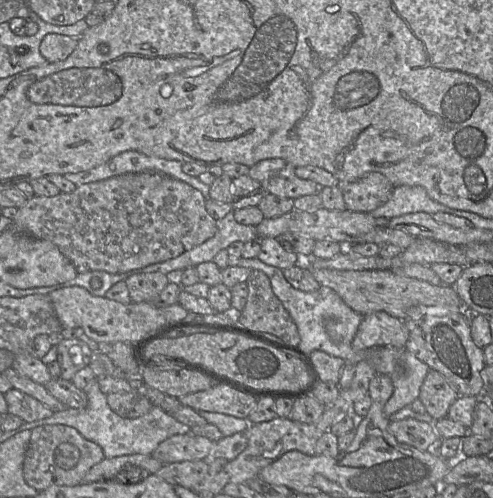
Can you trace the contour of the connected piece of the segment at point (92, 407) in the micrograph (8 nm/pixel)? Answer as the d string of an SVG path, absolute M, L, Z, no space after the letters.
M97 380L91 381L84 392L88 398L88 405L84 409L67 407L54 412L49 418L34 422L25 422L19 426L17 433L24 430L32 430L44 425L66 425L75 428L87 440L99 445L105 457L113 458L129 454L151 455L157 446L169 437L186 431L184 426L162 408L153 405L150 411L138 418L130 419L122 417L114 412L107 403L106 394L100 390Z

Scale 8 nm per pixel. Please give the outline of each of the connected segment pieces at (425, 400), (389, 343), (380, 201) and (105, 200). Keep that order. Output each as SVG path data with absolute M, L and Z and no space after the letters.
M432 369L428 371L420 388L419 400L433 419L447 417L450 406L458 397L441 373Z
M383 311L362 315L358 331L351 342L354 350L380 347L404 349L409 331L404 321Z
M370 172L353 182L341 182L346 209L370 213L385 204L394 189L390 180L379 172Z
M157 172L127 173L77 186L76 190L71 193L64 193L61 191L60 194L53 197L35 195L34 197L28 199L27 202L21 208L19 208L18 214L13 220L12 227L15 230L31 237L48 240L54 243L73 263L77 273L100 270L111 274L120 274L130 272L150 264L160 263L176 258L184 252L191 250L195 246L198 246L209 238L213 237L217 231L217 221L207 212L205 204L206 199L203 194L199 190L181 180L168 177Z

